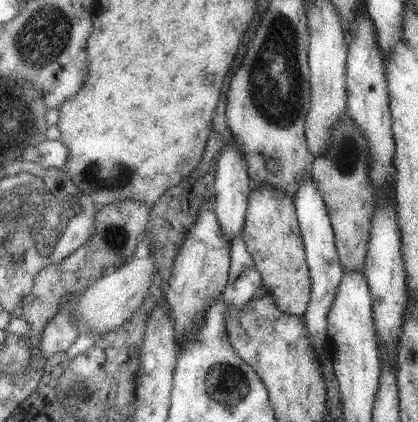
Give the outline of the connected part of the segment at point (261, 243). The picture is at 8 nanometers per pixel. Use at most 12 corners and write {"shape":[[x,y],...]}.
{"shape":[[252,186],[241,237],[284,314],[302,316],[308,267],[293,200]]}

